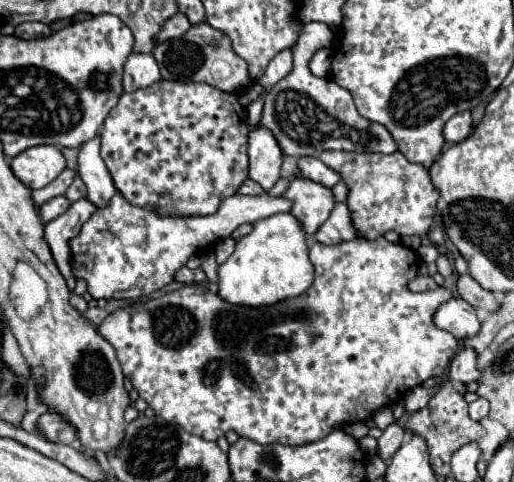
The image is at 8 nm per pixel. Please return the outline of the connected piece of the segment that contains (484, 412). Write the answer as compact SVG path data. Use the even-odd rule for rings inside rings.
M480 397L478 401L474 401L474 403L470 403L470 417L472 417L474 421L480 421L480 419L484 419L484 417L488 417L488 409L490 409L490 405L488 405L488 401Z

